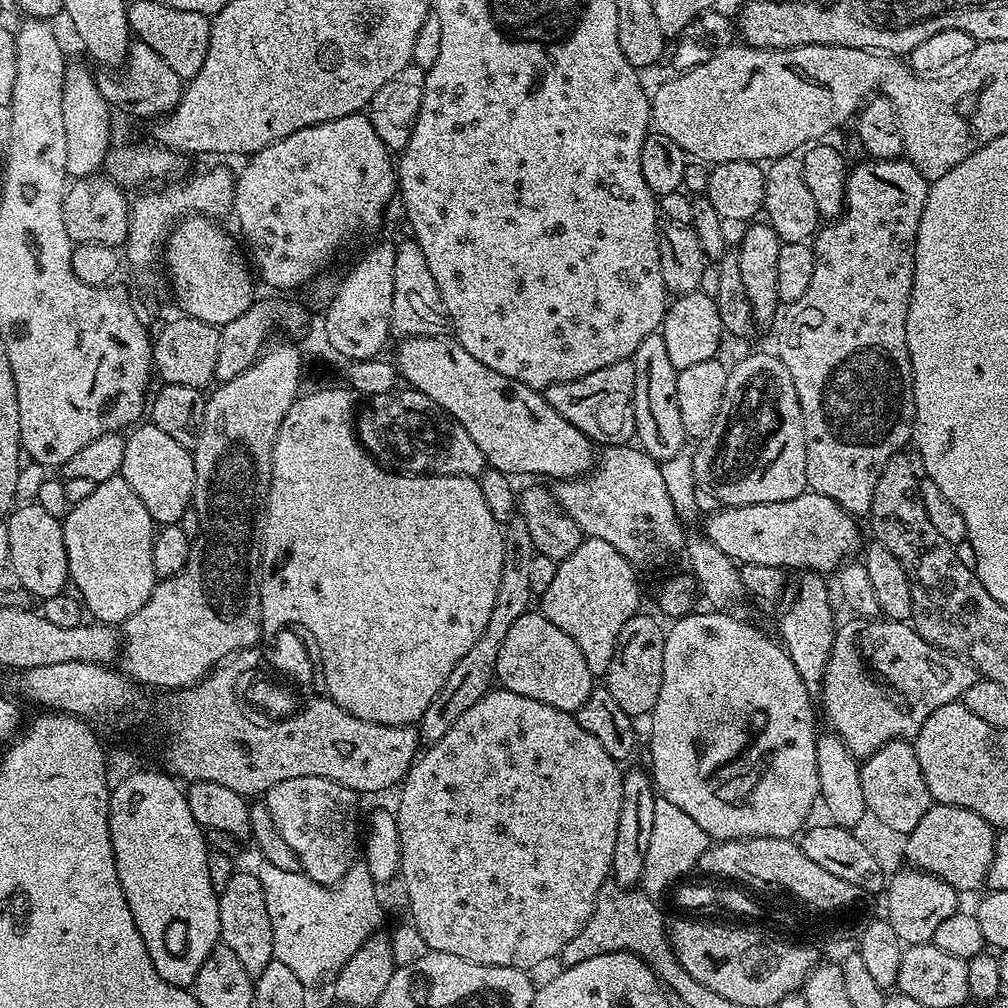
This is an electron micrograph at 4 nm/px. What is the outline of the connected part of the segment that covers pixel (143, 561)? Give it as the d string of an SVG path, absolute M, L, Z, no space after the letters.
M118 475L97 484L90 498L82 498L82 502L71 505L62 523L71 587L77 588L75 591L85 609L91 615L93 612L96 615L93 617L99 623L123 625L124 620L134 614L134 610L142 610L142 606L146 606L158 583L152 549L154 521L150 518L150 510L146 510L146 506L142 506L142 498L130 490L130 482Z

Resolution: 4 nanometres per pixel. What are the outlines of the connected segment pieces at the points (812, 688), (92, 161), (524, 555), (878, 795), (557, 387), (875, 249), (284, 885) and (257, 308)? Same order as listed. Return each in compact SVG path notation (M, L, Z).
M805 571L796 584L796 597L780 616L780 636L788 651L794 670L802 674L802 682L813 698L821 695L826 674L826 662L830 662L830 650L836 637L837 621L832 621L832 604L828 601L828 584L823 575Z
M69 59L64 65L64 85L62 86L62 123L66 129L66 170L69 177L91 176L96 168L105 163L110 151L108 135L112 132L113 109L106 102L96 85L96 76L80 60Z
M517 514L508 519L507 524L503 525L504 541L502 542L502 578L498 578L498 595L494 598L494 610L490 610L490 622L486 622L486 630L482 630L482 638L466 650L462 658L450 670L450 678L438 690L434 702L426 706L426 714L418 721L418 731L421 741L425 745L438 742L438 738L444 737L482 698L487 692L491 692L496 680L496 663L498 662L498 650L502 650L502 642L506 639L506 633L510 631L510 626L522 618L522 614L530 611L534 604L534 594L530 590L530 569L536 557L536 547L534 538L530 538L530 526L523 515Z
M891 740L886 746L870 754L860 765L862 798L866 798L867 815L872 816L884 828L907 834L922 822L922 814L931 808L934 801L922 778L922 766L918 766L915 743L907 740Z
M623 360L570 382L554 382L554 386L543 389L542 395L545 402L570 422L570 426L582 430L582 434L597 445L611 446L628 444L636 435L635 385L636 367L631 360Z
M901 158L898 160L874 160L865 159L865 164L860 164L851 169L848 173L848 189L846 190L846 198L844 199L844 210L836 217L835 220L825 223L823 227L817 231L812 244L812 253L814 254L814 274L810 278L810 287L806 290L806 294L802 294L802 298L798 298L798 302L787 305L783 309L784 321L780 324L780 341L777 342L775 351L780 357L780 361L786 366L786 370L790 370L790 378L794 378L794 388L798 390L798 402L802 406L802 418L804 419L804 441L806 442L806 482L808 488L813 492L822 494L826 498L832 498L834 502L838 502L838 506L842 506L842 510L851 512L857 518L867 517L872 511L872 503L874 502L874 486L878 486L878 478L882 474L882 470L886 466L886 462L890 457L897 455L901 451L900 448L906 445L912 438L912 419L914 418L914 394L912 393L912 363L910 362L910 354L906 346L906 314L908 313L908 296L912 292L912 283L914 282L914 266L916 265L916 239L918 238L918 226L922 222L922 210L926 206L926 198L930 191L930 182L920 173L911 160Z
M363 862L352 864L337 884L319 884L303 871L291 872L266 863L259 867L262 894L266 894L266 914L270 914L270 926L274 930L274 959L294 970L305 986L312 986L323 976L331 977L339 972L340 967L377 931L380 924L380 900L376 897L378 885Z
M254 299L244 314L239 314L238 318L234 318L233 321L220 328L215 379L227 382L234 379L240 372L245 372L259 358L260 353L265 351L266 345L269 343L268 335L271 334L272 328L281 328L282 331L296 336L307 324L307 310L292 300Z

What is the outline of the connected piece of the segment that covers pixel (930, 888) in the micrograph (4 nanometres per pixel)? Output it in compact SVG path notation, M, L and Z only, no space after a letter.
M911 866L905 867L905 869L905 872L898 873L893 880L891 877L887 881L888 912L886 912L886 918L890 922L890 926L894 926L894 934L900 939L901 945L927 944L934 938L934 930L938 930L941 922L946 918L950 918L950 914L954 914L961 907L961 897L956 889L951 888L949 884L942 882L936 876Z

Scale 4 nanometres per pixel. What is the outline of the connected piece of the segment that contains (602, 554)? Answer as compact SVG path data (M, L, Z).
M586 538L570 558L557 563L550 587L539 597L539 611L554 622L562 634L570 634L570 638L574 638L593 677L600 678L607 673L622 626L637 615L640 584L636 575L637 569L625 556L618 554L610 542Z

